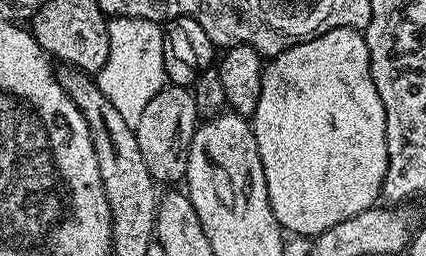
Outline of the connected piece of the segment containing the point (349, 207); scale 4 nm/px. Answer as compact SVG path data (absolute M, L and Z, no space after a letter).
M335 29L334 31L326 31L306 43L298 43L271 58L265 64L264 73L262 74L262 91L258 95L258 107L250 120L254 135L258 139L258 155L262 159L262 171L266 175L266 191L270 199L270 207L278 219L280 228L289 234L315 239L319 233L330 231L330 227L338 227L338 223L373 208L381 200L388 167L386 111L382 107L382 99L374 87L374 79L368 62L368 48L361 30Z

